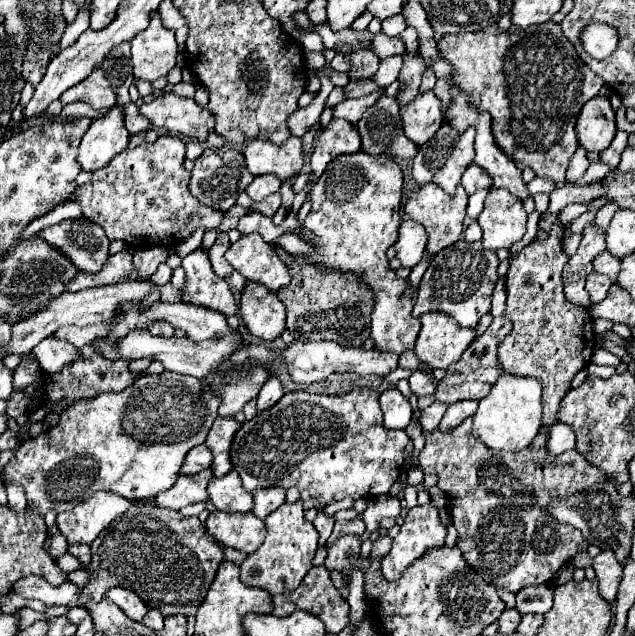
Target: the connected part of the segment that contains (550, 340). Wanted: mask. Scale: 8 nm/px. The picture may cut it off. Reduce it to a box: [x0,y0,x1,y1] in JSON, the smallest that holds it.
[498,212,596,428]

